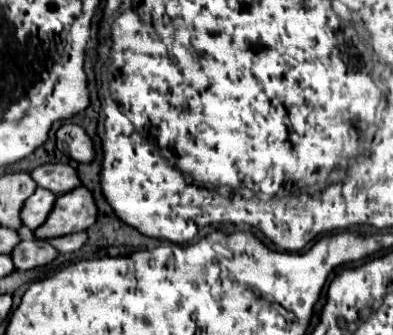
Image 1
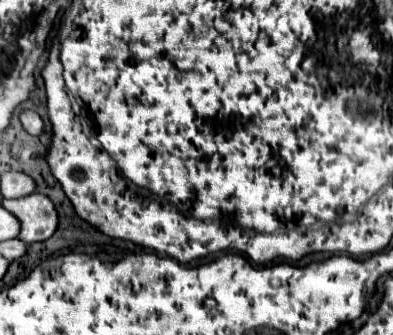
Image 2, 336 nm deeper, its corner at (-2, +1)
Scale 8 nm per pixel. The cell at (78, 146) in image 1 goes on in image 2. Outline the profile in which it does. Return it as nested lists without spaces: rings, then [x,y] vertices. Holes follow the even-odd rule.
[[[22,110],[22,112],[18,114],[18,118],[20,118],[20,122],[22,122],[22,126],[24,126],[24,130],[26,130],[28,134],[32,134],[32,136],[40,136],[40,134],[42,134],[44,124],[42,124],[40,116],[38,116],[34,110]]]

